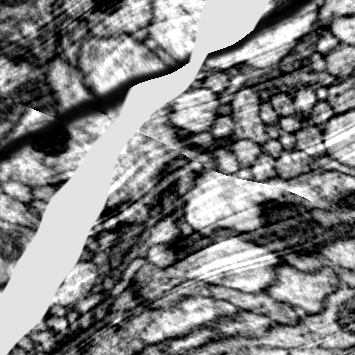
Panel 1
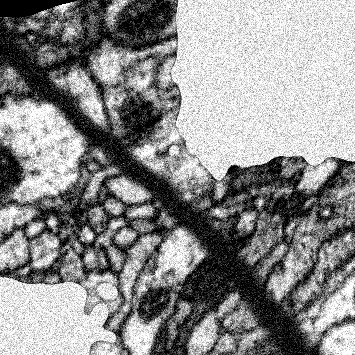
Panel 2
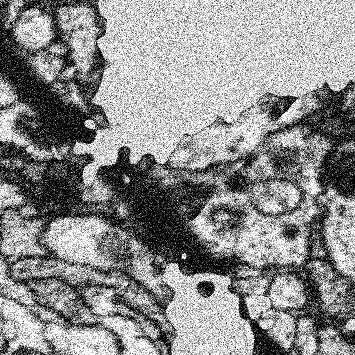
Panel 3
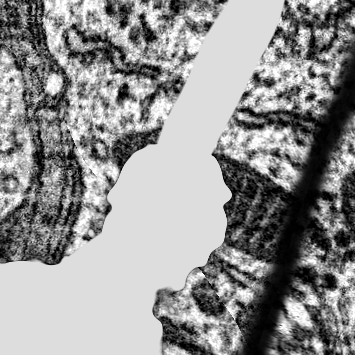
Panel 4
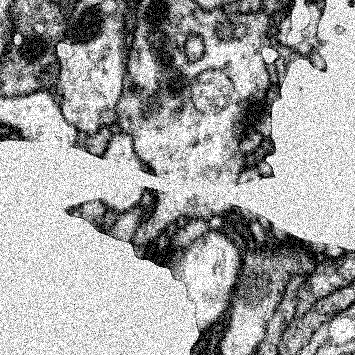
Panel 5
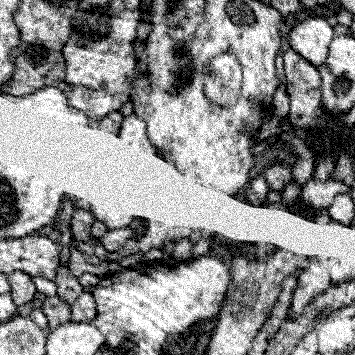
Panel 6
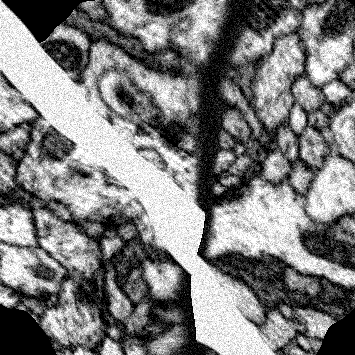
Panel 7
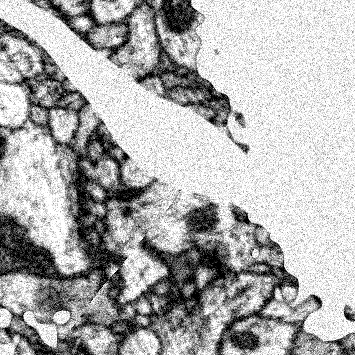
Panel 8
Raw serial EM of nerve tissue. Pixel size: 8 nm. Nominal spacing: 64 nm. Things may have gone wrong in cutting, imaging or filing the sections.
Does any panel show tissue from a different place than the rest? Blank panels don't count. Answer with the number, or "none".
4

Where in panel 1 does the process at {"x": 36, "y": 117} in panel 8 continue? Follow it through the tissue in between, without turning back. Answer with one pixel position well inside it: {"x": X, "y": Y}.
{"x": 322, "y": 113}

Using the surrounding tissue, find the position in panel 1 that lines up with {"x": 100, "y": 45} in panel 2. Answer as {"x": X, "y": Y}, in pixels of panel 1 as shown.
{"x": 54, "y": 87}

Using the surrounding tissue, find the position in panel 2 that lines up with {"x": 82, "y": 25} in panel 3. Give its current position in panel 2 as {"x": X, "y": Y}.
{"x": 13, "y": 215}

